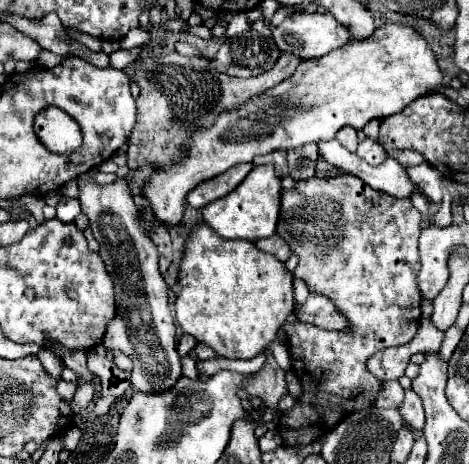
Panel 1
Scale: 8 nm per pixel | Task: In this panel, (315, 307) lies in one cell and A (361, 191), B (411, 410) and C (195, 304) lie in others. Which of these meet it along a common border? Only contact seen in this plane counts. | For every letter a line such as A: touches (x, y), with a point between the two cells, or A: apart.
A: touches (325, 328)
B: apart
C: touches (294, 309)

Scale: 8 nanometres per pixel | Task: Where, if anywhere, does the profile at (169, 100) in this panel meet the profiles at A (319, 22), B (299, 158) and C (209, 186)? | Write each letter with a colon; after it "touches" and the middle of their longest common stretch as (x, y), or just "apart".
A: touches (293, 54)
B: apart
C: apart

